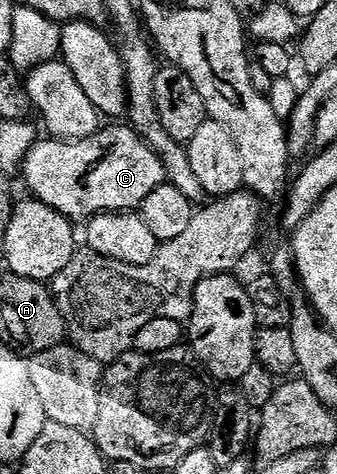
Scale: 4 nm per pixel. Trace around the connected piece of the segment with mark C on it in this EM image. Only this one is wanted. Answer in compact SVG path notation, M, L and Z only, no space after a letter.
M112 123L102 127L93 137L77 141L58 141L55 139L37 140L25 156L22 166L24 181L35 200L41 201L46 207L54 207L73 223L87 222L89 217L97 217L100 213L126 213L139 210L141 203L154 191L154 187L165 184L164 159L155 152L127 124Z

